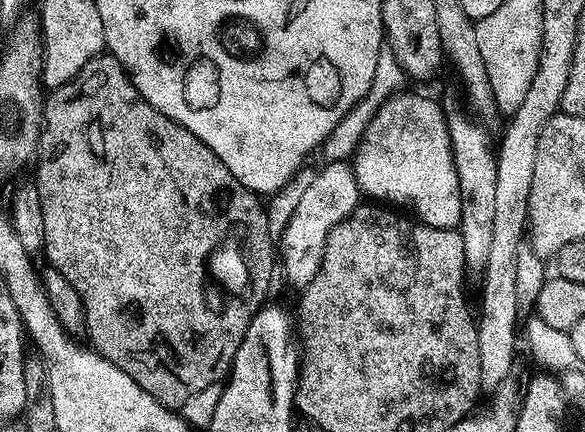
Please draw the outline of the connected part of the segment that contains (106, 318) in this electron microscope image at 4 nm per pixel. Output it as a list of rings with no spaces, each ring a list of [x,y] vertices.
[[[101,55],[90,59],[86,67],[73,81],[67,81],[62,87],[51,90],[44,99],[44,119],[40,130],[40,148],[36,165],[34,184],[38,187],[38,195],[42,199],[42,219],[44,221],[44,252],[47,264],[53,265],[66,279],[70,279],[70,287],[78,291],[84,304],[84,328],[89,337],[91,348],[99,353],[114,367],[126,371],[142,391],[146,391],[158,403],[167,409],[179,410],[179,405],[191,402],[202,391],[202,387],[210,387],[223,382],[227,378],[234,359],[238,355],[238,347],[242,347],[242,339],[265,304],[264,296],[268,293],[268,284],[272,281],[272,245],[274,249],[274,233],[268,226],[268,213],[260,206],[261,198],[250,192],[186,127],[182,127],[174,119],[162,115],[149,101],[135,99],[128,101],[130,95],[136,93],[131,76],[111,55]]]

